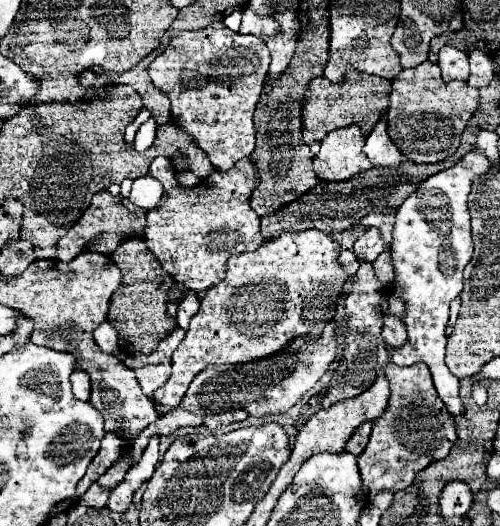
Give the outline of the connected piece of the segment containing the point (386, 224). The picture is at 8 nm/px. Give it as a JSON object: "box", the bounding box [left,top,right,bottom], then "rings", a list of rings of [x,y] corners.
{"box":[355,209,395,253],"rings":[[[385,209],[385,211],[371,211],[369,215],[365,215],[355,227],[357,229],[367,229],[367,227],[377,227],[381,231],[381,237],[385,241],[387,253],[391,251],[391,229],[393,229],[393,219],[395,219],[395,211],[393,209]]]}

